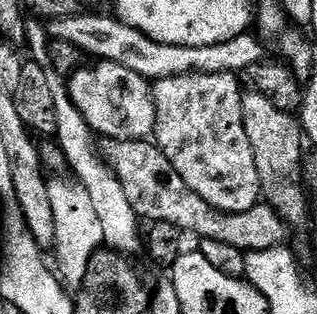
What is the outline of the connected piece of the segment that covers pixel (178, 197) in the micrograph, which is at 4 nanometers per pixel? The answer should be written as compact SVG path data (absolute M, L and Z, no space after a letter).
M108 138L101 143L100 153L107 168L116 176L116 180L120 180L120 188L124 188L128 204L132 204L139 219L146 221L147 218L147 223L176 224L176 228L187 235L195 234L195 239L220 240L224 244L232 244L232 248L247 252L287 245L286 221L270 205L259 204L248 208L248 212L235 214L212 208L204 196L196 196L196 192L184 184L184 176L172 168L172 160L168 160L168 156L164 156L164 152L153 141Z

